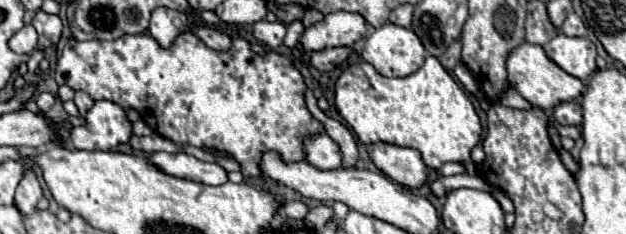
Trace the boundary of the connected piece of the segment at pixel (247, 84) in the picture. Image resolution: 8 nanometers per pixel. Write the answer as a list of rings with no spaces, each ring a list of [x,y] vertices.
[[[182,32],[182,34],[174,40],[174,44],[172,44],[170,48],[160,48],[160,46],[156,44],[156,40],[154,40],[150,34],[122,36],[122,38],[110,40],[110,42],[106,42],[106,40],[86,40],[86,42],[78,42],[78,40],[70,38],[68,44],[64,46],[62,56],[58,58],[58,64],[56,64],[56,82],[58,82],[58,84],[66,84],[66,86],[70,86],[72,90],[84,90],[84,92],[88,92],[94,100],[110,100],[110,102],[122,106],[124,110],[128,110],[128,108],[138,110],[140,116],[144,118],[144,122],[146,122],[154,132],[158,132],[160,136],[164,136],[164,138],[168,138],[168,140],[172,140],[172,142],[176,142],[176,144],[192,144],[192,146],[198,146],[198,148],[204,148],[204,146],[206,146],[206,148],[220,148],[220,150],[232,152],[230,156],[232,156],[236,162],[240,162],[242,174],[248,176],[248,178],[256,178],[256,176],[260,174],[258,164],[260,164],[262,152],[266,152],[266,150],[276,150],[276,152],[282,156],[282,160],[286,160],[286,162],[304,160],[306,156],[304,156],[304,150],[300,148],[300,136],[304,136],[304,132],[324,132],[322,124],[320,124],[318,120],[314,120],[312,114],[308,112],[308,108],[306,108],[306,102],[304,102],[306,84],[304,84],[302,74],[300,74],[300,72],[294,68],[294,64],[290,62],[290,58],[286,58],[286,56],[274,52],[274,50],[270,50],[266,56],[258,56],[258,54],[254,54],[254,52],[250,50],[248,40],[244,40],[244,38],[238,36],[238,34],[232,36],[232,48],[230,48],[228,52],[216,52],[216,50],[208,48],[208,46],[206,46],[196,34],[192,34],[192,32]]]

